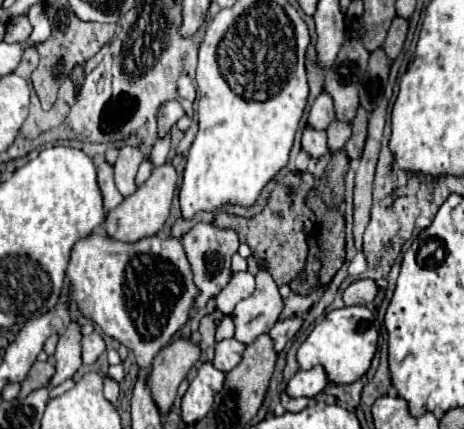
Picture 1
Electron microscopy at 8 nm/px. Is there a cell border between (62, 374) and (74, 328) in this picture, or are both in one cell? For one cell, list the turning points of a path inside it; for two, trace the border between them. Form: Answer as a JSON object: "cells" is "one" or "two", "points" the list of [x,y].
{"cells":"one","points":[[70,351]]}

